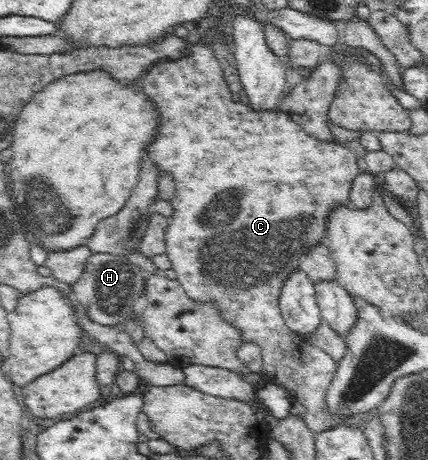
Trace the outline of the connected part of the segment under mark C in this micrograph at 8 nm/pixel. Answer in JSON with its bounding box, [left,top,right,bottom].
[137,42,359,433]

